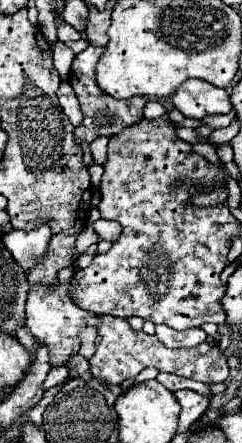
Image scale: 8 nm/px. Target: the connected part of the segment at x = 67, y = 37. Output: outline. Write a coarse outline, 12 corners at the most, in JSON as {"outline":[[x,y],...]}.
{"outline":[[69,23],[57,25],[59,41],[77,41],[77,33]]}

